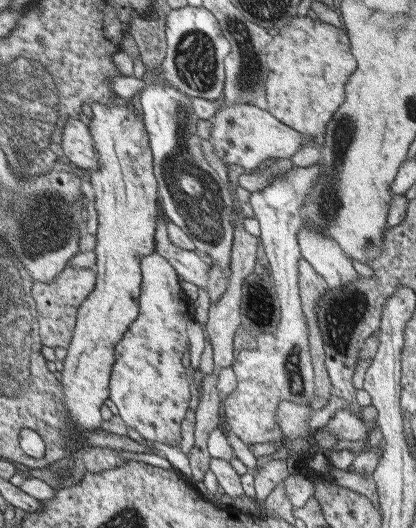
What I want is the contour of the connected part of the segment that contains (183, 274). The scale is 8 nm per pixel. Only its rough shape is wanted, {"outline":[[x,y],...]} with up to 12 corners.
{"outline":[[166,220],[154,226],[154,250],[184,282],[206,289],[211,265],[168,241]]}

